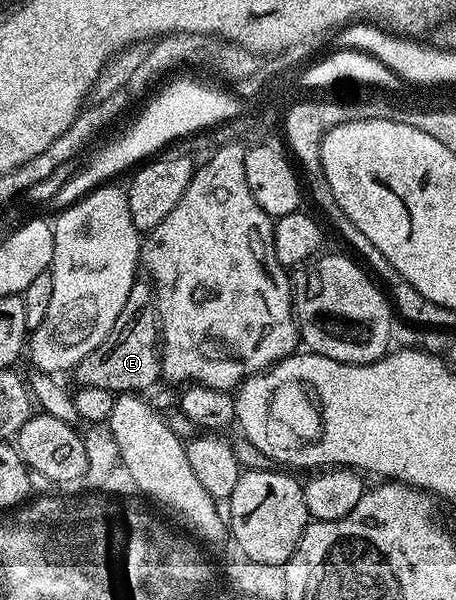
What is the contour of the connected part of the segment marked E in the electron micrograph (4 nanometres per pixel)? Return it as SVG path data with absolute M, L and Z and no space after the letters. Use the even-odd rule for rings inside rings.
M134 282L131 293L127 297L127 305L123 305L123 313L115 317L115 325L111 329L109 339L105 340L94 351L87 353L83 361L75 368L77 383L82 387L107 389L114 395L143 393L160 380L160 332L157 313L157 293L152 282Z

